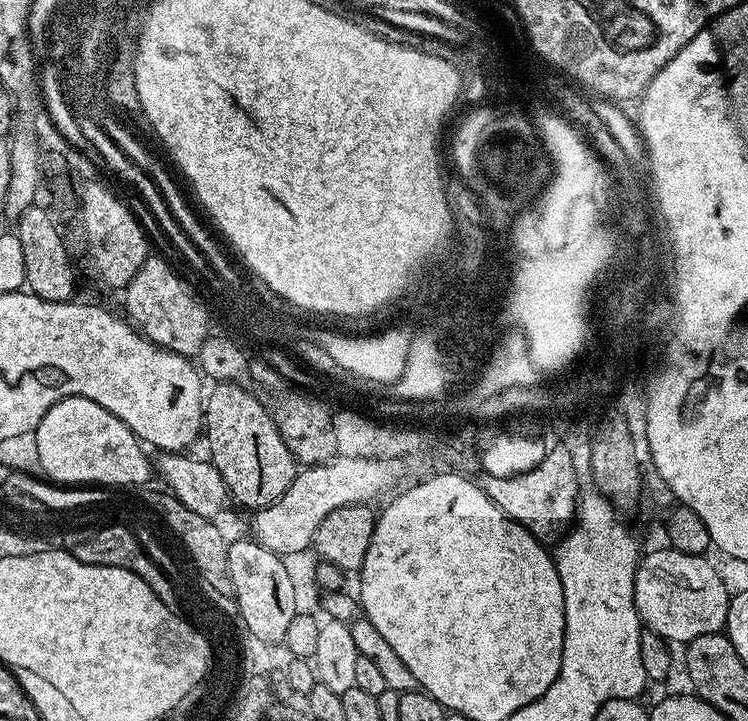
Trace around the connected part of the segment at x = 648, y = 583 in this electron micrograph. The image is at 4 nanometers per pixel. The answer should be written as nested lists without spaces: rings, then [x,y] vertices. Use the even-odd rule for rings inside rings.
[[[671,546],[643,557],[634,578],[634,602],[640,623],[673,645],[686,646],[702,634],[724,632],[730,595],[704,556],[682,554]]]

